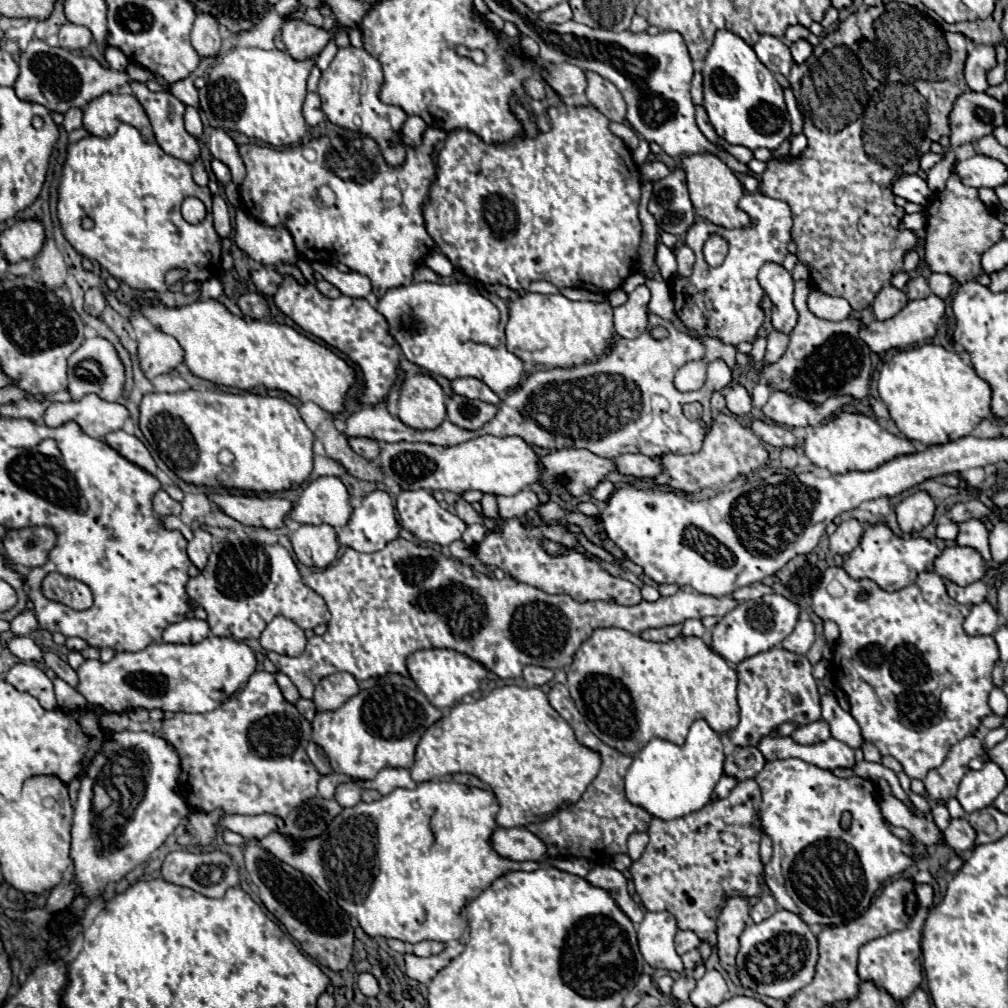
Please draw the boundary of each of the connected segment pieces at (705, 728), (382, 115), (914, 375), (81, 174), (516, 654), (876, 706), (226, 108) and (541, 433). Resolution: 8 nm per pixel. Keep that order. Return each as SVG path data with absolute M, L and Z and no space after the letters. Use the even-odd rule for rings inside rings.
M696 720L690 726L682 746L654 738L638 752L626 774L626 798L662 820L686 816L710 802L712 790L722 776L722 764L724 746L720 736L708 726L706 720Z
M340 48L330 62L330 66L322 72L320 84L318 84L318 96L322 100L322 112L328 116L328 120L340 128L360 132L362 136L368 136L374 140L380 148L380 154L384 156L384 162L392 168L398 168L404 164L404 144L392 144L392 140L402 130L402 124L406 122L406 112L398 106L388 106L380 102L378 92L382 86L382 68L378 60L374 60L364 48Z
M938 344L902 350L884 362L878 376L878 394L900 432L908 440L924 446L960 440L968 436L980 420L990 416L990 384L982 380L974 368L964 364L956 352Z
M120 124L118 130L116 130L116 134L114 134L112 138L86 136L86 138L82 138L80 142L68 146L68 150L66 150L66 162L64 162L64 166L62 166L60 184L58 184L56 214L58 214L58 220L60 220L60 228L62 228L64 238L72 244L72 248L76 248L76 252L80 252L82 256L86 256L86 258L90 258L90 260L96 260L96 262L98 262L104 270L108 270L114 278L126 282L126 284L128 284L130 288L134 288L134 290L180 292L182 286L184 286L184 282L176 282L176 284L168 286L166 280L164 280L166 272L172 270L172 268L186 268L186 270L188 270L188 276L186 276L188 282L204 282L204 280L208 280L208 278L214 278L214 276L218 274L218 270L220 270L220 254L222 254L222 252L220 252L220 238L218 238L218 234L216 234L216 230L214 230L214 222L212 222L212 196L210 196L210 190L198 186L198 184L192 180L192 166L190 166L190 164L186 164L186 162L182 162L182 160L178 160L178 158L174 158L174 156L168 156L168 154L166 154L158 144L154 144L154 142L146 142L144 136L140 134L140 130L132 128L130 124ZM188 196L194 196L194 198L202 200L204 206L206 206L206 210L208 210L206 218L204 218L200 224L188 224L188 222L182 218L182 214L180 214L180 206L182 206L184 198L188 198ZM84 218L90 218L90 220L94 222L94 226L92 226L90 230L82 228L82 220L84 220Z
M396 538L388 542L384 550L374 554L360 554L348 548L344 556L338 560L338 564L332 564L322 572L308 574L304 582L324 598L332 614L326 634L312 636L306 644L306 650L296 658L278 656L276 652L266 654L276 666L276 670L280 670L292 680L292 684L298 688L302 698L312 698L316 684L324 676L330 676L334 672L350 672L356 680L368 680L372 676L384 676L384 674L408 676L406 658L412 652L424 650L424 648L452 648L480 662L498 678L520 678L522 668L528 664L544 666L550 670L570 666L574 652L580 648L584 640L590 638L590 634L596 628L616 626L632 634L642 634L642 630L646 628L660 628L660 626L684 622L688 618L704 618L704 616L722 618L732 608L738 606L738 600L734 600L732 596L724 596L724 600L720 600L714 596L688 592L682 588L672 596L660 596L660 600L656 602L642 600L636 606L620 606L614 600L576 602L564 594L556 594L556 596L546 594L510 576L506 576L504 580L488 578L480 572L474 572L470 566L462 564L460 560L446 558L432 546L414 544L404 538Z
M832 566L824 572L822 584L812 598L812 610L816 616L838 624L840 638L836 640L836 648L834 648L832 674L836 684L848 696L850 714L860 724L864 740L874 744L882 756L894 756L904 766L904 772L908 774L908 778L922 780L928 770L938 768L946 758L946 752L964 736L974 734L978 730L978 720L982 716L992 714L988 706L988 694L994 688L992 668L994 668L994 662L998 660L996 642L992 636L964 634L962 622L968 616L968 608L948 596L944 580L936 572L920 572L914 584L898 592L884 592L876 582L852 580L844 572L844 568ZM834 580L840 586L844 586L842 596L832 596L828 592L828 586ZM864 590L870 592L870 596L866 600L858 600L856 594Z
M232 48L218 56L208 76L206 96L200 96L202 110L212 124L224 130L238 130L276 148L296 144L308 128L302 116L302 104L306 98L306 78L312 66L312 60L298 62L278 48Z
M656 314L648 316L648 328L634 340L624 340L620 338L606 354L602 360L598 362L590 362L590 364L582 364L576 368L544 368L538 372L532 372L530 376L526 376L526 380L518 386L506 392L498 414L484 424L484 428L480 430L464 430L464 428L456 428L456 424L452 424L450 420L444 420L440 424L440 428L434 430L416 430L406 426L404 422L400 422L398 418L394 418L384 404L376 404L376 406L366 406L362 410L358 410L356 414L352 414L346 424L346 436L364 436L364 438L372 438L378 442L428 442L428 444L436 444L436 446L454 446L460 444L464 440L470 440L474 436L484 436L484 434L492 434L492 436L520 436L526 444L530 446L538 446L538 448L586 448L596 456L604 456L604 458L614 458L618 454L646 454L646 456L658 456L658 454L694 454L702 448L702 440L712 424L712 416L710 416L710 394L714 390L722 390L724 386L728 386L732 382L732 370L724 360L714 360L706 366L706 382L700 390L694 392L680 392L674 388L674 376L676 372L694 360L700 360L704 356L704 346L702 342L678 332L668 320L658 318ZM654 326L664 326L670 334L664 340L654 340L650 336L650 330ZM686 402L700 402L704 406L704 414L700 420L690 422L688 418L684 418L682 414L682 406Z

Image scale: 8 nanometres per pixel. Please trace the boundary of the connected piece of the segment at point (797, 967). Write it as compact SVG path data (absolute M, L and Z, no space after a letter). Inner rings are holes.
M776 910L768 920L746 926L740 936L740 950L736 956L738 978L742 986L772 998L790 998L814 978L818 960L818 942L808 924L794 912Z

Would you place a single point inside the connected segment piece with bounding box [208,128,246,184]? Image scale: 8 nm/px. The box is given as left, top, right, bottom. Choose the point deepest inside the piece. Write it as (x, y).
(221, 146)

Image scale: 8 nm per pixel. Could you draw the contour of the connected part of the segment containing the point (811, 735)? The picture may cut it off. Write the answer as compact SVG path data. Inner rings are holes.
M816 720L816 722L800 726L792 732L792 740L796 740L798 744L818 744L828 738L830 738L830 728L824 720Z

